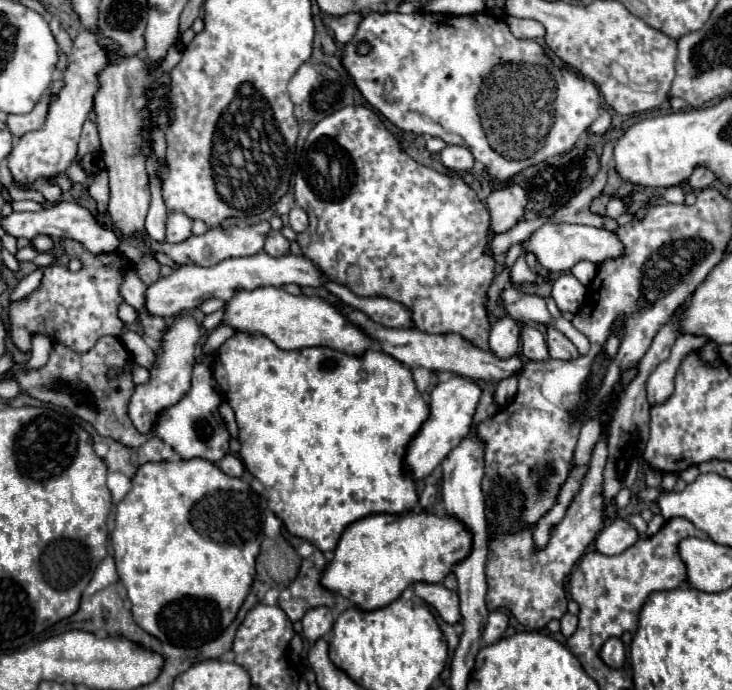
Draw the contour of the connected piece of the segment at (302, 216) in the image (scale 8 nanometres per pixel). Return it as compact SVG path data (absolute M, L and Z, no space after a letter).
M294 207L290 211L290 227L296 231L296 233L302 233L306 227L308 227L308 215L304 209L300 207Z

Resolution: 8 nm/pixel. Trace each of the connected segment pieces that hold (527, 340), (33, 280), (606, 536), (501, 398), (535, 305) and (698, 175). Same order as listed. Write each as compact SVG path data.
M532 327L522 329L522 353L526 359L532 361L546 361L548 359L548 347L546 347L546 337Z
M36 269L34 273L26 275L26 277L16 285L16 289L12 289L10 299L12 299L12 301L18 301L20 297L26 297L28 293L32 293L32 291L40 285L40 277L42 277L42 269Z
M614 519L596 539L596 551L602 555L618 555L638 541L638 531L624 519Z
M512 375L512 377L506 377L502 379L498 385L496 385L496 393L494 393L494 399L500 407L508 405L508 401L512 401L512 397L516 395L516 385L518 385L518 377Z
M514 287L502 291L502 303L510 317L516 321L536 321L536 323L550 323L550 313L546 309L546 301L538 295L518 293Z
M698 167L698 169L690 175L690 179L688 179L686 183L688 183L688 187L690 187L692 191L700 191L700 189L710 187L714 181L716 181L716 177L714 177L714 173L712 173L710 169Z

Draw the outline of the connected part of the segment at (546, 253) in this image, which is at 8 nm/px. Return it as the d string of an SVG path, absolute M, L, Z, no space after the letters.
M570 223L542 225L536 233L530 235L530 239L524 241L524 249L532 251L538 263L554 273L566 273L580 261L590 261L600 265L608 259L618 259L624 255L624 245L614 231L588 227L588 225L570 225Z

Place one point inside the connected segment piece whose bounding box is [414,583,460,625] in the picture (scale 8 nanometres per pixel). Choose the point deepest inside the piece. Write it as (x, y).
(445, 602)

